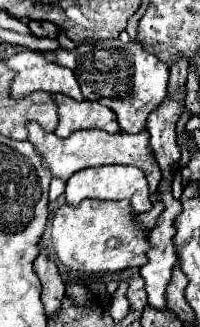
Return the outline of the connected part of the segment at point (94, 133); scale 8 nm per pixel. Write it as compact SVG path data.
M37 122L27 124L29 130L29 142L33 144L35 152L41 156L43 166L51 172L53 178L69 180L75 172L83 168L93 166L107 166L107 164L133 164L141 168L149 180L149 190L155 194L157 186L161 182L161 168L153 156L153 150L149 146L149 132L141 134L109 134L105 130L79 130L73 132L69 138L57 138L55 134L45 132Z

